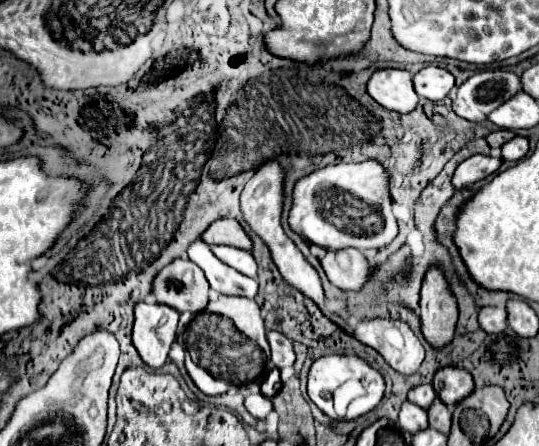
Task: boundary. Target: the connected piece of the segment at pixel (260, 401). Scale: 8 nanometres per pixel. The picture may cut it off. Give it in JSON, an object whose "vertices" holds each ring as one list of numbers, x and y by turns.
{"vertices":[[256,393,256,395,250,395,246,397,246,409,252,417,256,419,266,419,268,413,272,411,272,401,268,397,264,397,262,393]]}

